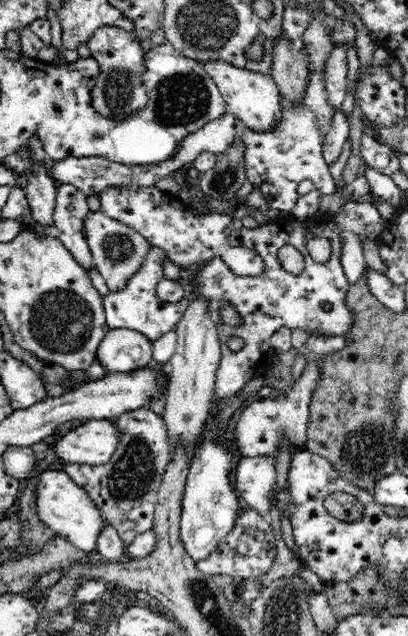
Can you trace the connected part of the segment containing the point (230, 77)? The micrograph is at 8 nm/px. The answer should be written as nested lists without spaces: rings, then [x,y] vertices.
[[[201,62],[208,74],[214,79],[219,92],[226,103],[226,109],[232,113],[243,127],[249,128],[251,132],[271,132],[280,123],[281,97],[282,95],[270,74],[250,72],[248,69],[233,67],[225,63]]]

